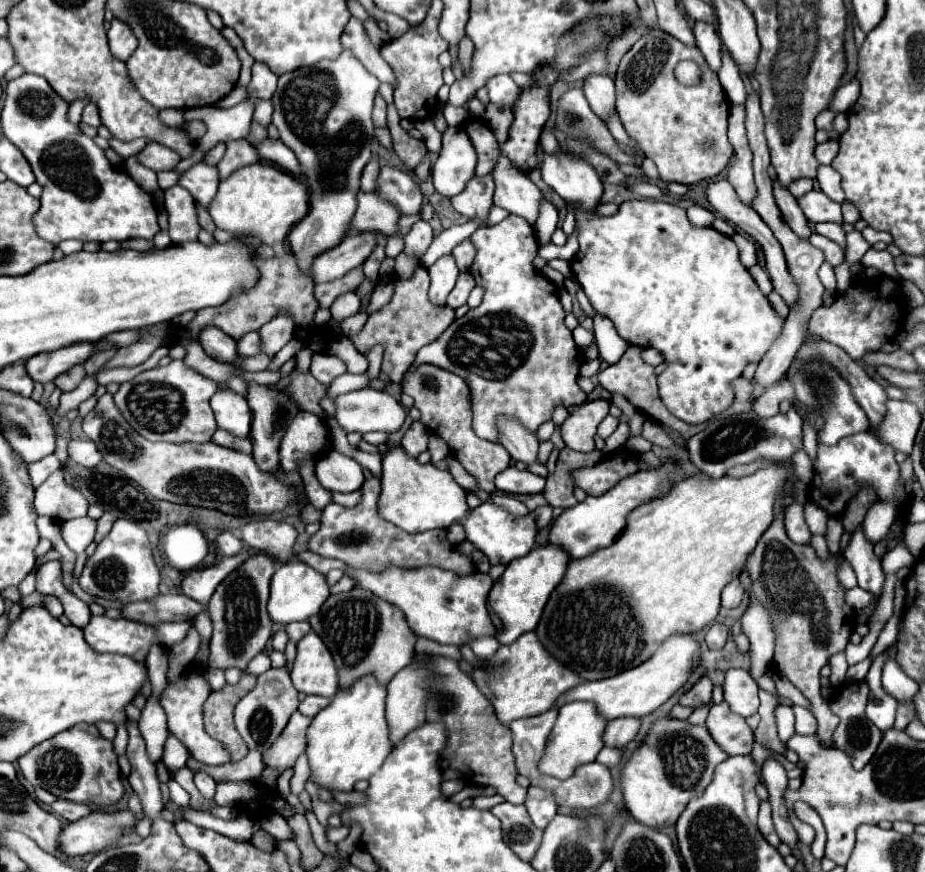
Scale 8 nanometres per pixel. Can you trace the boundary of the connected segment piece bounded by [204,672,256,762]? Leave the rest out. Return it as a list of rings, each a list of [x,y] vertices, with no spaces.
[[[244,672],[236,686],[226,684],[222,690],[212,692],[204,704],[204,728],[230,752],[230,762],[240,762],[248,754],[244,740],[240,740],[240,734],[234,728],[234,706],[252,686],[256,686],[256,678]]]

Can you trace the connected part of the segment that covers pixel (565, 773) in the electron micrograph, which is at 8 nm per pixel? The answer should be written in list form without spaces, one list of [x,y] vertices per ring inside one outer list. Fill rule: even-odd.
[[[580,700],[566,702],[560,708],[556,726],[554,726],[554,730],[548,738],[544,760],[540,762],[540,770],[544,774],[554,776],[554,778],[570,778],[572,772],[576,770],[576,766],[582,766],[586,762],[596,760],[598,752],[604,748],[602,734],[606,730],[606,724],[608,724],[608,720],[600,718],[600,714],[596,710],[596,704],[580,702]]]

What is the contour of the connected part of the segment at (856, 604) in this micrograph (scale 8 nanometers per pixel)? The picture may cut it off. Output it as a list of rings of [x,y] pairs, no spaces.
[[[858,586],[852,588],[852,590],[848,590],[848,592],[846,592],[846,598],[844,598],[844,602],[846,602],[850,608],[854,608],[854,610],[866,608],[868,604],[872,604],[872,600],[874,600],[874,596],[872,596],[870,592],[858,588]]]

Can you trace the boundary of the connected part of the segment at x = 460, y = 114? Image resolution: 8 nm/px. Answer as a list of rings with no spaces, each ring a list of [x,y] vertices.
[[[449,103],[446,104],[443,115],[449,126],[456,126],[464,123],[469,116],[468,111],[463,107],[454,107]]]

